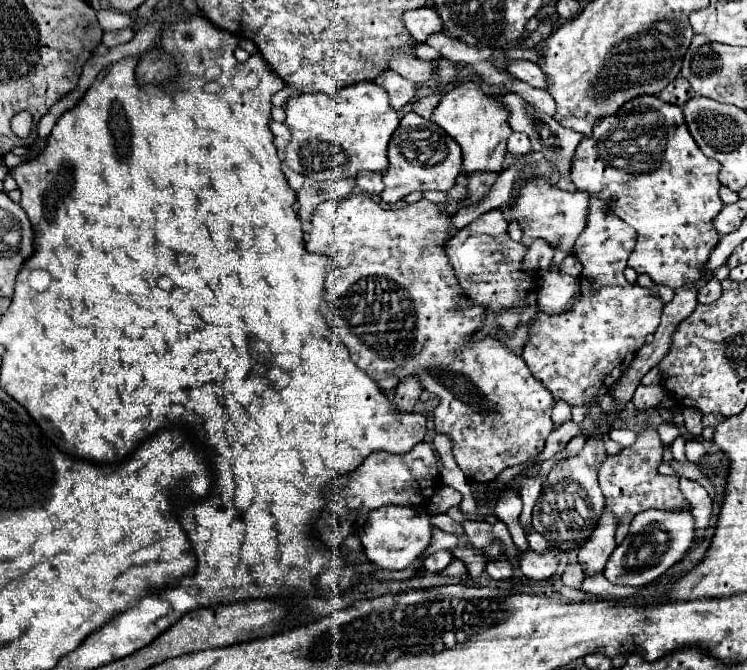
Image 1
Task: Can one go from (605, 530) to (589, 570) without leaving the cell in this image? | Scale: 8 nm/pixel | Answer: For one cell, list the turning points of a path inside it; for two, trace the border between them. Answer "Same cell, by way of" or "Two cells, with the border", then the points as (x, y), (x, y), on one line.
Same cell, by way of (597, 550)

